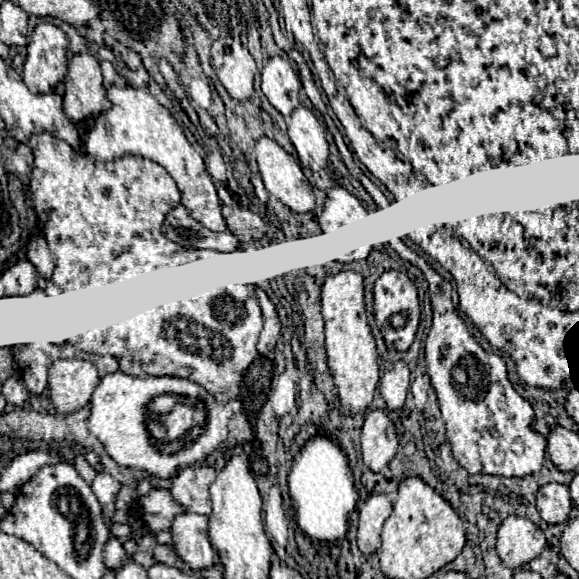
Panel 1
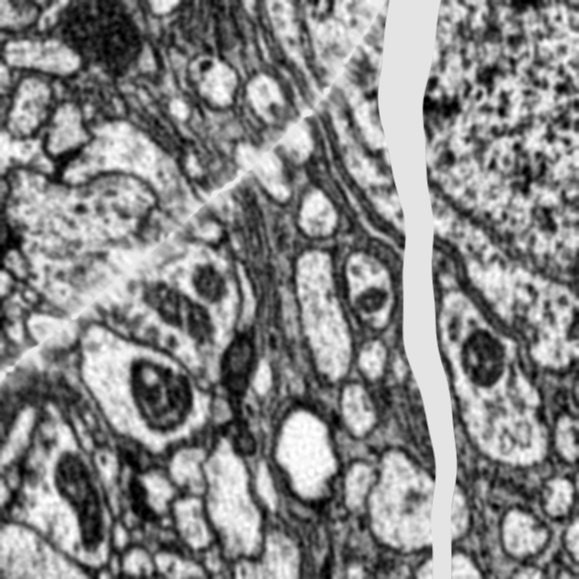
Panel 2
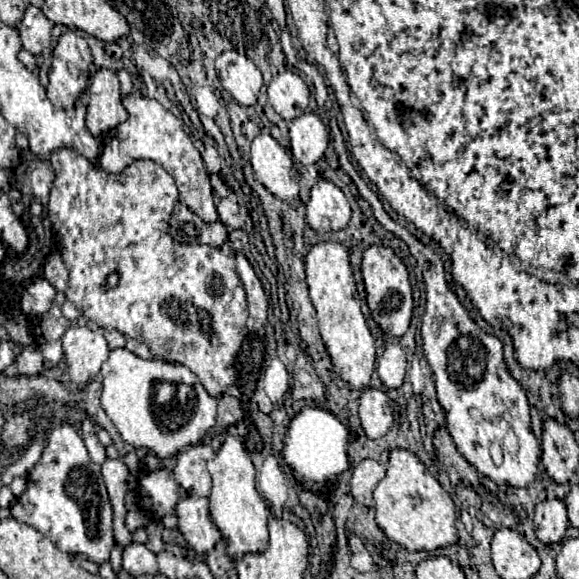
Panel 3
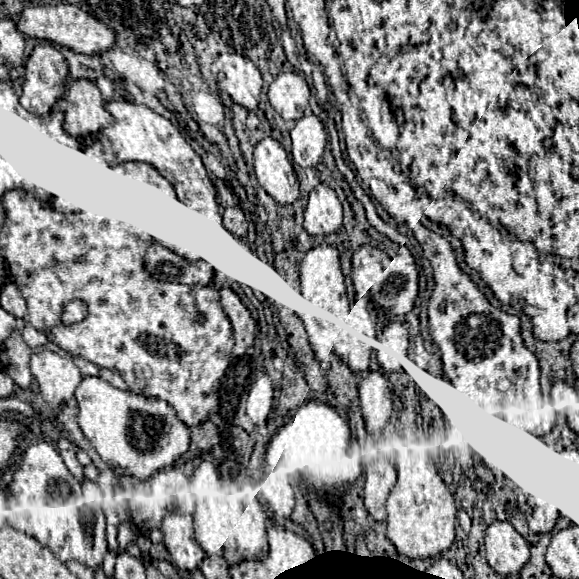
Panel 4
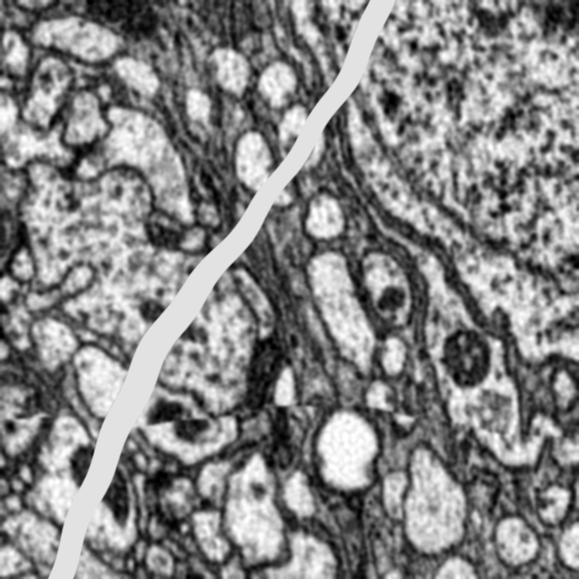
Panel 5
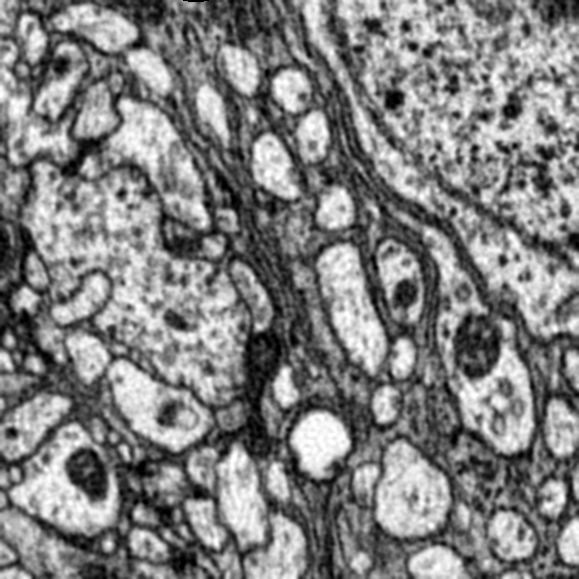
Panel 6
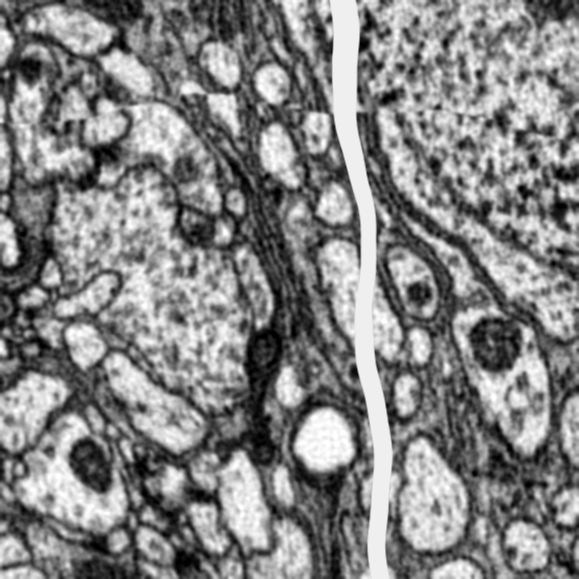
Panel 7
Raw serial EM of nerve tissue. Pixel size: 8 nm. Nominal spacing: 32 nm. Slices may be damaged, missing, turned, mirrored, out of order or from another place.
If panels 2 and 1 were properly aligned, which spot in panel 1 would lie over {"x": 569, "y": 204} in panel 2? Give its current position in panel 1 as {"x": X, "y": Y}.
{"x": 559, "y": 232}

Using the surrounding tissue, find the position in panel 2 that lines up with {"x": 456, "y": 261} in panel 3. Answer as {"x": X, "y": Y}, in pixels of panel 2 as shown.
{"x": 471, "y": 260}

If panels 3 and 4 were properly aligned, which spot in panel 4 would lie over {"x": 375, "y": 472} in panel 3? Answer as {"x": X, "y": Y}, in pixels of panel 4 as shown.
{"x": 387, "y": 479}

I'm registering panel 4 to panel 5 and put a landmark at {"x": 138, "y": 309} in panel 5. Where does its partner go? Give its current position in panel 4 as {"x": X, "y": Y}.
{"x": 138, "y": 341}

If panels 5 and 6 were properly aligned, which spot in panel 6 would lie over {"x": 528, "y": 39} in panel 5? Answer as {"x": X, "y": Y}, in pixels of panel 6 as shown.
{"x": 529, "y": 28}

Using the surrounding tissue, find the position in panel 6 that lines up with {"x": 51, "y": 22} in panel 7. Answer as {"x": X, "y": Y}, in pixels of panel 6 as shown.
{"x": 84, "y": 20}

